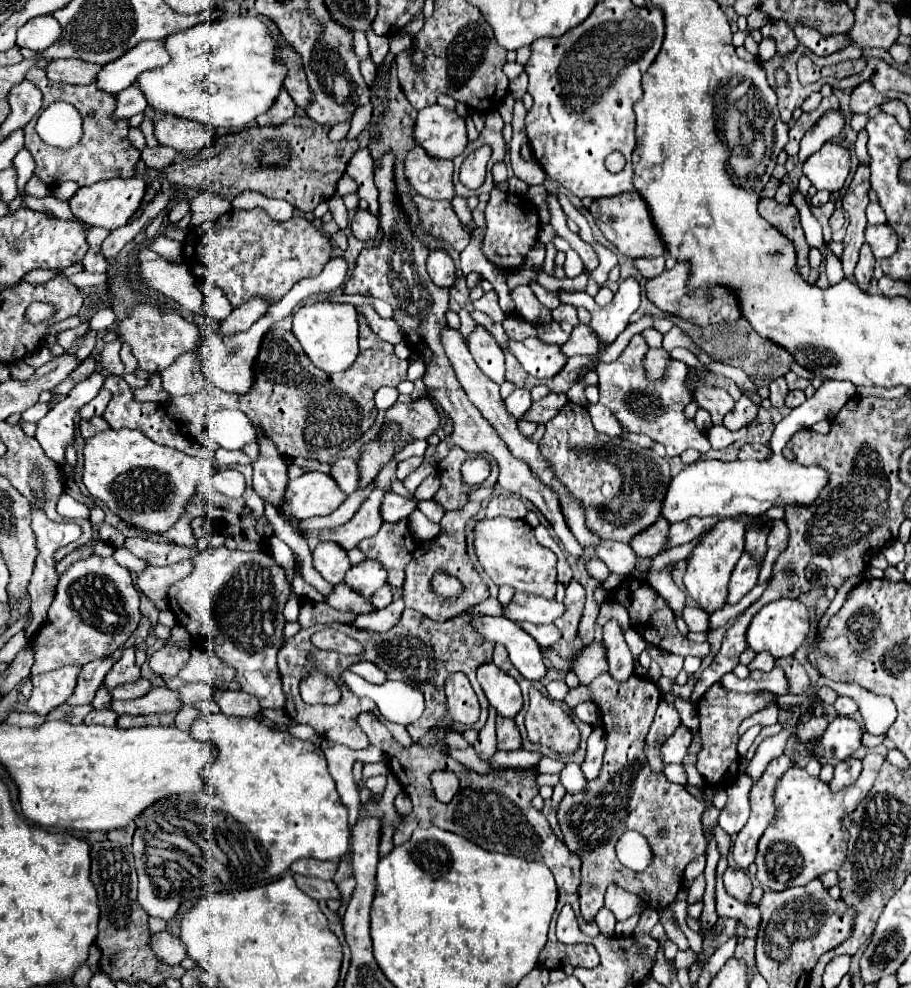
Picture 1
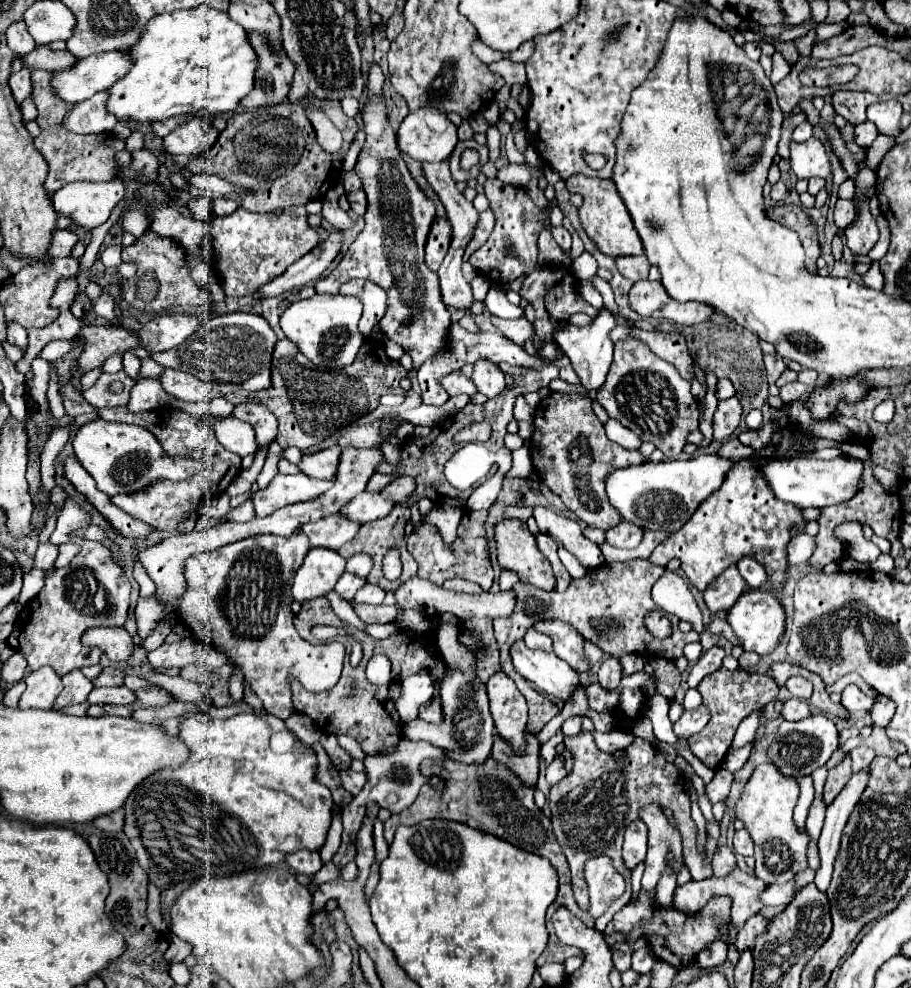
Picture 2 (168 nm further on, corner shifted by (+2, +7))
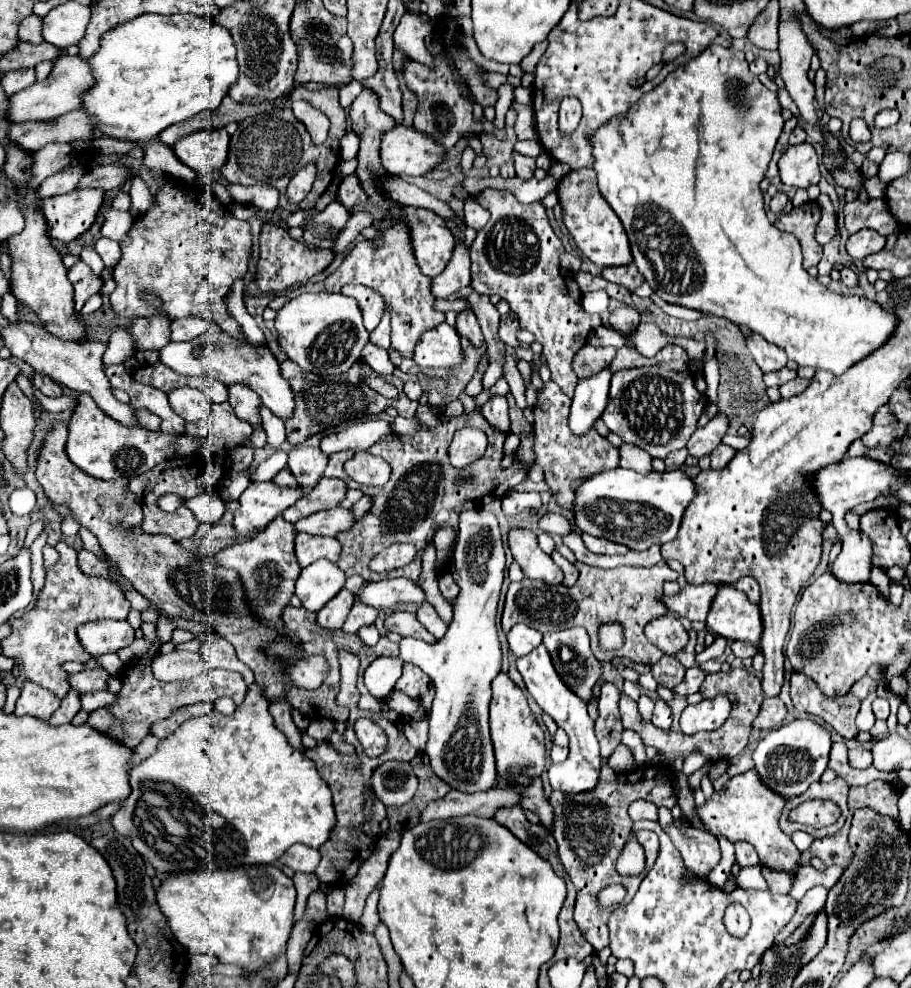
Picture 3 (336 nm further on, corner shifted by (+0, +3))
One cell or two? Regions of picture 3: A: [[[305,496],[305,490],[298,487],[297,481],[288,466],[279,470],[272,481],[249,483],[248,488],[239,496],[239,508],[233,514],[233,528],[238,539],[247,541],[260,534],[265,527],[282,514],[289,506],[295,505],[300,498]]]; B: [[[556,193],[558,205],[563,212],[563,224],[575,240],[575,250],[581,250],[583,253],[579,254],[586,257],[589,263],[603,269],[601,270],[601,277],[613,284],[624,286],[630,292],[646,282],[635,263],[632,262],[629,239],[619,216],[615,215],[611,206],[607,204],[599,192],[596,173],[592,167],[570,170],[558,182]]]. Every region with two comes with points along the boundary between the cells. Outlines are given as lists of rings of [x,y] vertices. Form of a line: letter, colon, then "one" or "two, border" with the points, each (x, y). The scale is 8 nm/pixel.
A: two, border (271, 481), (279, 486), (297, 487)
B: two, border (631, 262), (616, 265), (602, 268)

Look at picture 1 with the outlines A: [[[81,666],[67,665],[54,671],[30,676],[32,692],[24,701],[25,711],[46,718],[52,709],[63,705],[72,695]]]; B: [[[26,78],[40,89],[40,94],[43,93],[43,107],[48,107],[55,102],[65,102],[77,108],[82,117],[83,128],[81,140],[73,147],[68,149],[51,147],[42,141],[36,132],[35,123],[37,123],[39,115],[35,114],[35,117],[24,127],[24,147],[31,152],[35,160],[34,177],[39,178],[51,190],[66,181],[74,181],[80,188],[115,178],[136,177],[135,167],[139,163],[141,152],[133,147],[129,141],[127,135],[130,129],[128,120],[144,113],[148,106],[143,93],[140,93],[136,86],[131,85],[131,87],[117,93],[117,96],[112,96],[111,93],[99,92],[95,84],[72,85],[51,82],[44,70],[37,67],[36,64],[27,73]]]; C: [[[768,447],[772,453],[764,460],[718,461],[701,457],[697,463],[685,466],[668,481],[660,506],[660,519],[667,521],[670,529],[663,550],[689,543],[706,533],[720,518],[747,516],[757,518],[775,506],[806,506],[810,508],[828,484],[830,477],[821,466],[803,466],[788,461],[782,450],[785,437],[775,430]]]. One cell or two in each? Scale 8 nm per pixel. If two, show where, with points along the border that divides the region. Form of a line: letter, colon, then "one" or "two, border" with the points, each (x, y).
A: one
B: two, border (115, 96), (111, 118), (114, 121), (127, 120)
C: two, border (720, 517), (715, 515), (693, 516), (679, 523), (669, 525)

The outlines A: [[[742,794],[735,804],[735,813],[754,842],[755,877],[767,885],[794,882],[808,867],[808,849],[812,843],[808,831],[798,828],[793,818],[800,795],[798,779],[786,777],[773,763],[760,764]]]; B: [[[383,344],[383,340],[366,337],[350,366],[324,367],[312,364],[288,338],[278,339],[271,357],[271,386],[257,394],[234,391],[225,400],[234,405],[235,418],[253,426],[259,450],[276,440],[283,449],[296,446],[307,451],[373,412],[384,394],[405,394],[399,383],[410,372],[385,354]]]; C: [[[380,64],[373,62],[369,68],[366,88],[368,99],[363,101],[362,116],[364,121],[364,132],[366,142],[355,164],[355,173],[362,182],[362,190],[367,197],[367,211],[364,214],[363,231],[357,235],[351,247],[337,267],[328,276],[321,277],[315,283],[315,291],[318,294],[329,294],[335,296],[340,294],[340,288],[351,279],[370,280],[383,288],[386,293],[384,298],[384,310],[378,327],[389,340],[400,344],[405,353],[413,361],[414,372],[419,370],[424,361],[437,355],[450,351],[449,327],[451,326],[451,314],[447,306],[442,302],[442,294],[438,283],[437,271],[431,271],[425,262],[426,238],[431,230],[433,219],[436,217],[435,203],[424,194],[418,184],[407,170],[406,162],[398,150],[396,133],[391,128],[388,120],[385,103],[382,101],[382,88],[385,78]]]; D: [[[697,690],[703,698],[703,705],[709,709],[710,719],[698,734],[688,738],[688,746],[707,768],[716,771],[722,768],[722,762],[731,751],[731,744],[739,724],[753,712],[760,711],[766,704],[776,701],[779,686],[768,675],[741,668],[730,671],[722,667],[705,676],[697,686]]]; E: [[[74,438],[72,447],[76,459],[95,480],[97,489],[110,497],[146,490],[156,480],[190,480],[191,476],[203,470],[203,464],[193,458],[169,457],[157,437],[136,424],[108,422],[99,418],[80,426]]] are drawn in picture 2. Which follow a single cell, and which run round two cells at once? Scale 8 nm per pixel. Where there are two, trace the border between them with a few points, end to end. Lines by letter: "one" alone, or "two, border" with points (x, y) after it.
A: one
B: two, border (234, 406), (241, 402), (256, 402), (264, 405), (277, 420), (276, 439)
C: one
D: one
E: one

